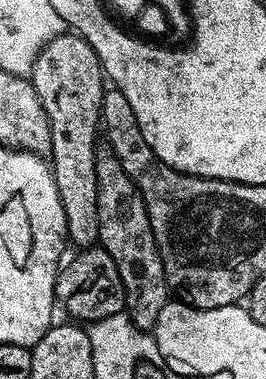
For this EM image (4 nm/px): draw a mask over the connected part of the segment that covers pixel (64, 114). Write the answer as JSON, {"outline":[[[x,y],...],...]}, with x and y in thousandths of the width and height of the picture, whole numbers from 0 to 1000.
{"outline":[[[248,84],[169,116],[109,198],[124,232],[184,306],[192,401],[184,435],[244,549],[252,625],[286,652],[353,649],[372,636],[365,591],[365,388],[380,375],[380,303],[395,198],[365,137],[316,100]]]}

